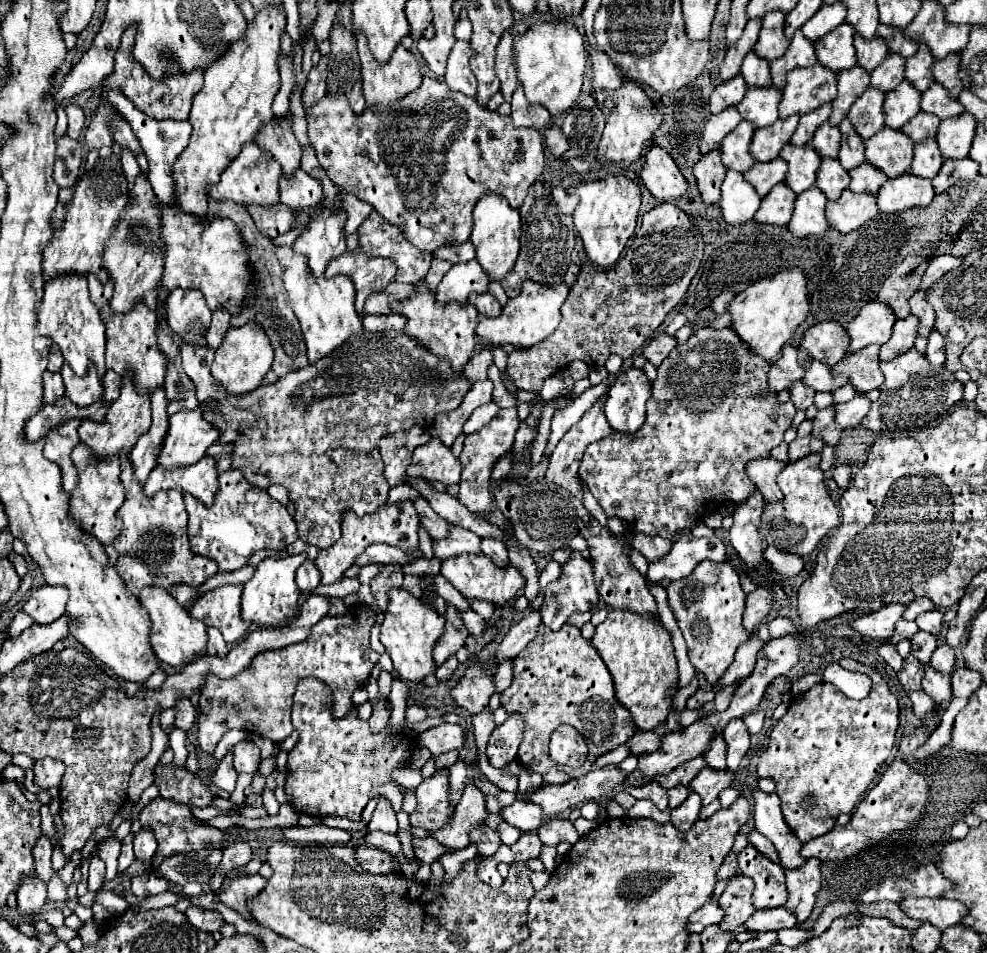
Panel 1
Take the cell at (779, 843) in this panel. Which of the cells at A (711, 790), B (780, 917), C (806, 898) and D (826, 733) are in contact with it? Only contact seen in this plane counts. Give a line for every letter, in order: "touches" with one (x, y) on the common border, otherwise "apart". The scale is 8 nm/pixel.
A: apart
B: apart
C: touches (796, 868)
D: touches (785, 820)

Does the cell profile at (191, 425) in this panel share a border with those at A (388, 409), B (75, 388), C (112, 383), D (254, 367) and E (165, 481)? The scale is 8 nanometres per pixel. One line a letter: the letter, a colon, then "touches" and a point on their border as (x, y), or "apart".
A: touches (210, 423)
B: apart
C: apart
D: apart
E: touches (180, 467)

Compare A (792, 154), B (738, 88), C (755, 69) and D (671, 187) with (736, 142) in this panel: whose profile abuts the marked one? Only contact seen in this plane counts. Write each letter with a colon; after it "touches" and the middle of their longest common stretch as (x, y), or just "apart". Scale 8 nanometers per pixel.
A: apart
B: apart
C: apart
D: apart

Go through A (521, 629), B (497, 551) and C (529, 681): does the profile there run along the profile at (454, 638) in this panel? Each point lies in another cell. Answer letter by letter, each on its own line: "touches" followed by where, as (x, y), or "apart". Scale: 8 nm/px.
A: apart
B: apart
C: apart

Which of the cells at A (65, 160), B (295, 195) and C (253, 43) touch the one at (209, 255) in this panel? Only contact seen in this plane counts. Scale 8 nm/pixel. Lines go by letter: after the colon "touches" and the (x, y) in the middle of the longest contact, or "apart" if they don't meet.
A: apart
B: apart
C: touches (191, 213)

